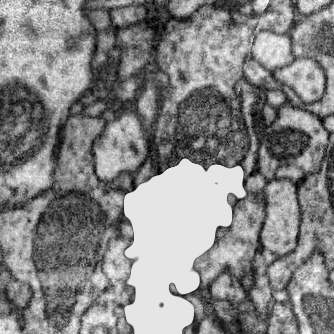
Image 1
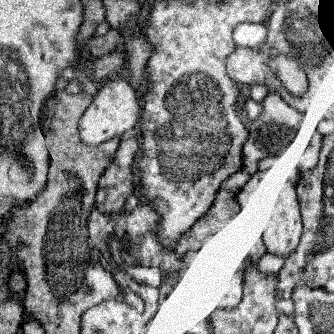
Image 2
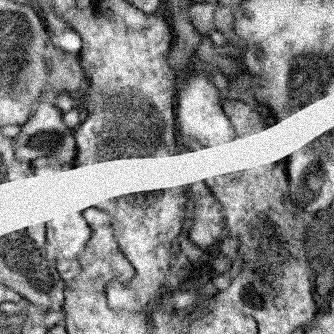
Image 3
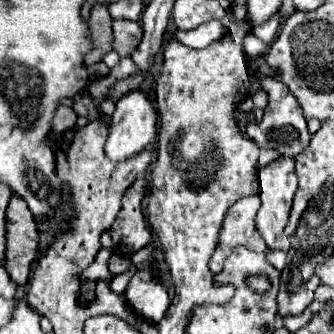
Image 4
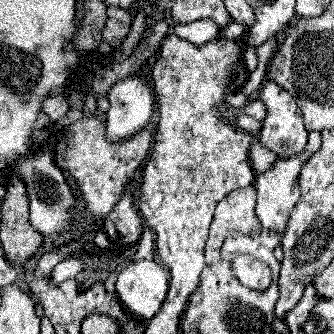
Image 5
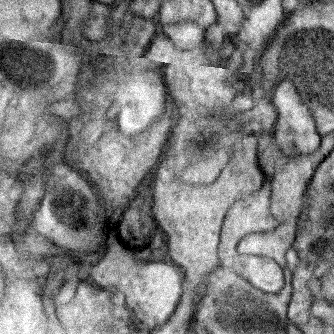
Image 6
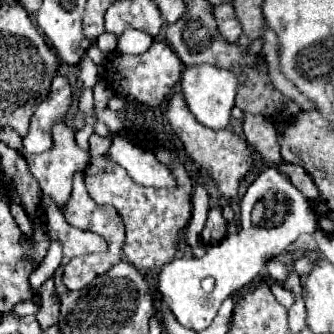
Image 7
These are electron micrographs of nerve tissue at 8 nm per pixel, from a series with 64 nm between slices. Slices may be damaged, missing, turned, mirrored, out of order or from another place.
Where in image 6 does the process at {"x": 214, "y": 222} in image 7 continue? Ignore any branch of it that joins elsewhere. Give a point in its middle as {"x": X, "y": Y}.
{"x": 131, "y": 231}

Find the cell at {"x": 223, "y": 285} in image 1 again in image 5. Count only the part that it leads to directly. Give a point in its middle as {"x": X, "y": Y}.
{"x": 197, "y": 159}

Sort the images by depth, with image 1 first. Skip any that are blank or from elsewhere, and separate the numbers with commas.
1, 2, 3, 4, 5, 6, 7

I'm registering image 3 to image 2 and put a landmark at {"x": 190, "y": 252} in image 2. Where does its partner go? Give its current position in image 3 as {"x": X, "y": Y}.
{"x": 129, "y": 287}

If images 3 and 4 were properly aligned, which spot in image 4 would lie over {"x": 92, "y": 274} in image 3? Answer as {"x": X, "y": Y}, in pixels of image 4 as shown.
{"x": 249, "y": 269}

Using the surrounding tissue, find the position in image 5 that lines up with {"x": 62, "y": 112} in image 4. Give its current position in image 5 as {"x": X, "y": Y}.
{"x": 59, "y": 103}

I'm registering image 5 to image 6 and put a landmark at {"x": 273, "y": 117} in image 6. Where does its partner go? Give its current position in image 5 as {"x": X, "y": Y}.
{"x": 261, "y": 115}

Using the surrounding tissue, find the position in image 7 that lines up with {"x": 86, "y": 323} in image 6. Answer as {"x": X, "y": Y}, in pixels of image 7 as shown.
{"x": 259, "y": 321}

